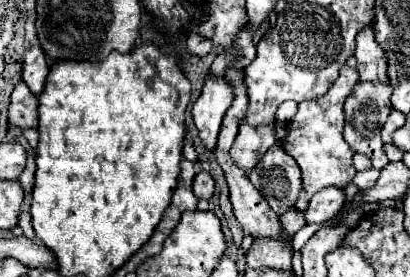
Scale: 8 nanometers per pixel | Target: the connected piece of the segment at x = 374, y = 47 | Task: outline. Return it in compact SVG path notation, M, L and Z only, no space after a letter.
M367 27L357 35L357 71L359 81L383 83L387 81L387 59L383 49L377 45L373 37L373 27Z

